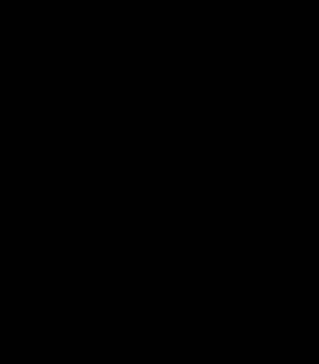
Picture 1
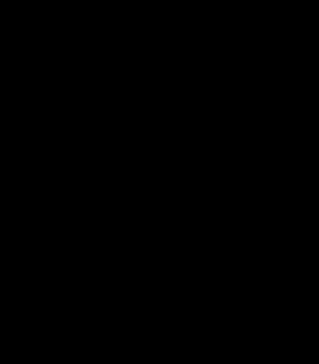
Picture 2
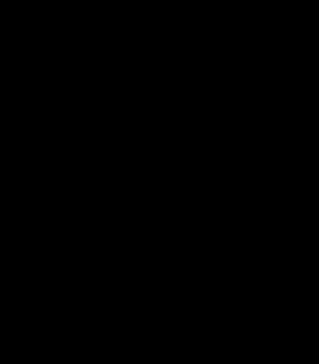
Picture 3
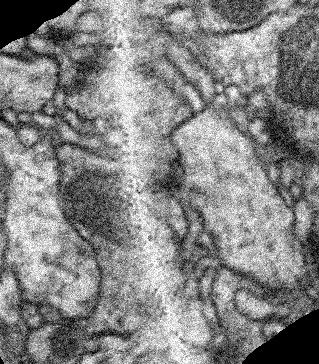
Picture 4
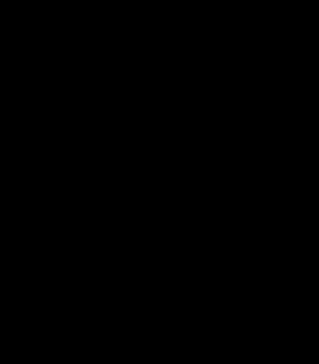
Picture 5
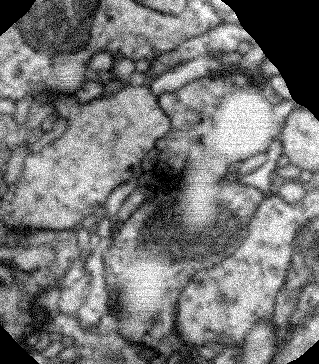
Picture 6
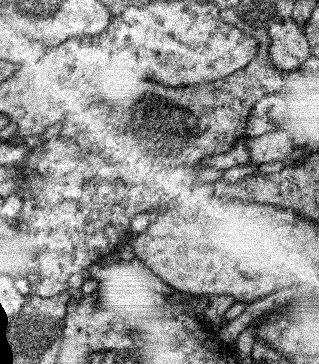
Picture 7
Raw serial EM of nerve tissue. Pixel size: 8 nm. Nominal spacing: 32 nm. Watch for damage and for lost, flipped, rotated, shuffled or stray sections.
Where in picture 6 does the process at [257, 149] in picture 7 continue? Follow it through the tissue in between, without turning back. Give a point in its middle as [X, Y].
[70, 299]

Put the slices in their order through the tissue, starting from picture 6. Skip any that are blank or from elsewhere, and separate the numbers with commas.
6, 4, 7

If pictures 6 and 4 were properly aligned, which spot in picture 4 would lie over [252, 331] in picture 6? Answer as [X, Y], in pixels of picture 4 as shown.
[18, 281]

